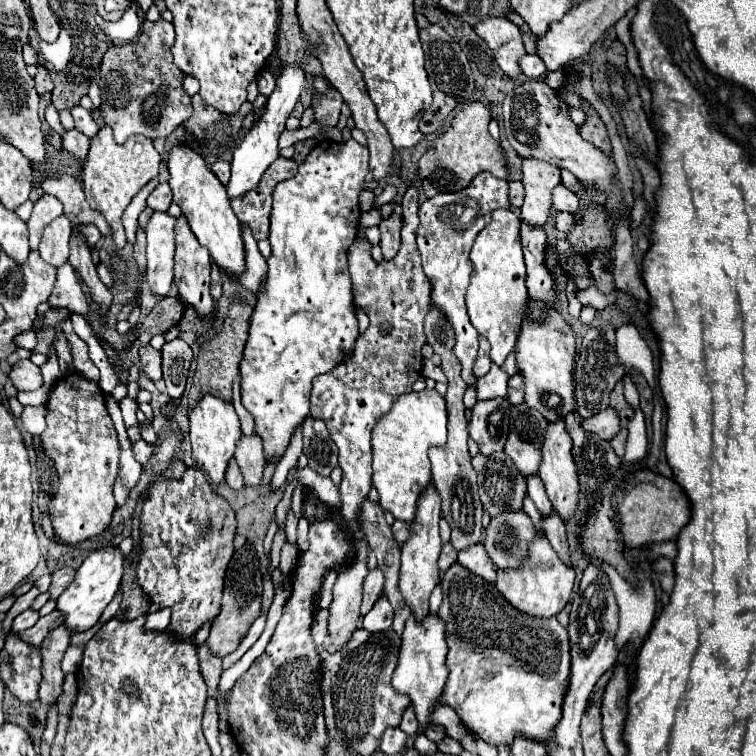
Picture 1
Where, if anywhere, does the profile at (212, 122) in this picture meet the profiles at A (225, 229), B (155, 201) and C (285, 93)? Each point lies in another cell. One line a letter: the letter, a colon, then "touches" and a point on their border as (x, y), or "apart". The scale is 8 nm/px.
A: touches (202, 157)
B: apart
C: touches (234, 150)

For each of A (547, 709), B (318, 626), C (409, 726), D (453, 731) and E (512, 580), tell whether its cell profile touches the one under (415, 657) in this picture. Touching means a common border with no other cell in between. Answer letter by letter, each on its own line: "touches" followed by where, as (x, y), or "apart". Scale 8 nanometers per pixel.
A: touches (442, 620)
B: apart
C: touches (414, 715)
D: touches (430, 714)
E: apart

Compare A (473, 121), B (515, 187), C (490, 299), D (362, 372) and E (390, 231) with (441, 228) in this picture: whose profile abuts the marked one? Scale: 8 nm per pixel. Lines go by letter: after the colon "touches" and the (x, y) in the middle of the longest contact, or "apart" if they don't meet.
A: touches (468, 183)
B: touches (508, 196)
C: touches (472, 267)
D: touches (420, 256)
E: apart

